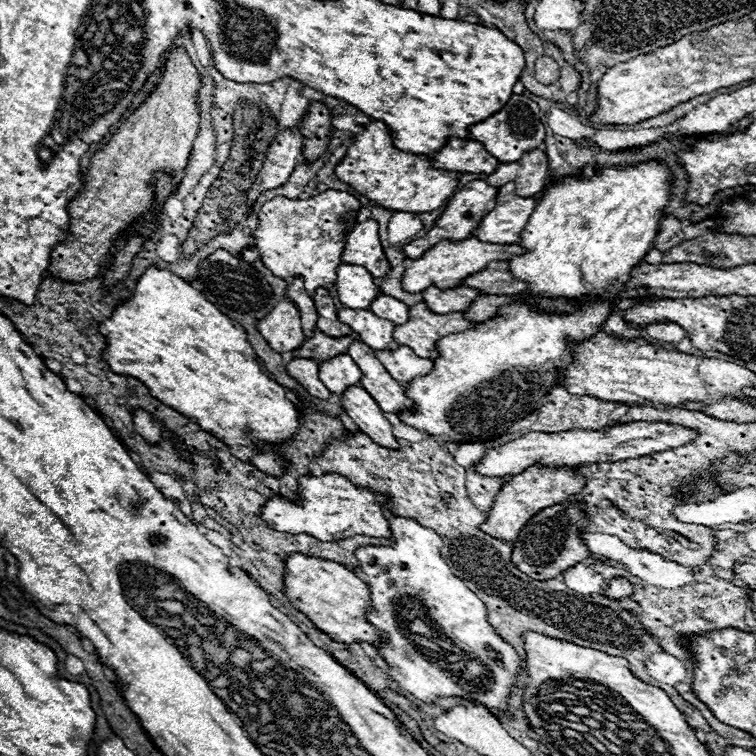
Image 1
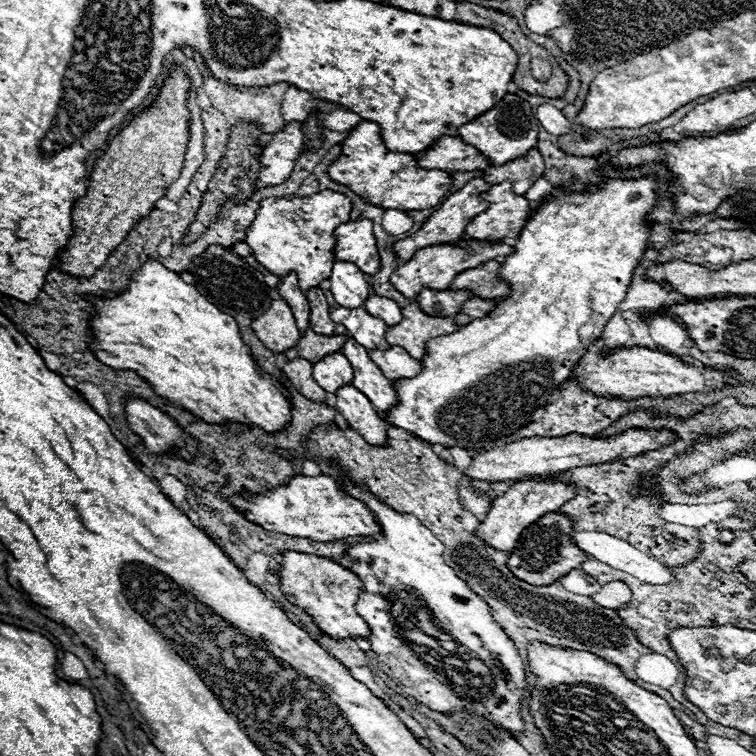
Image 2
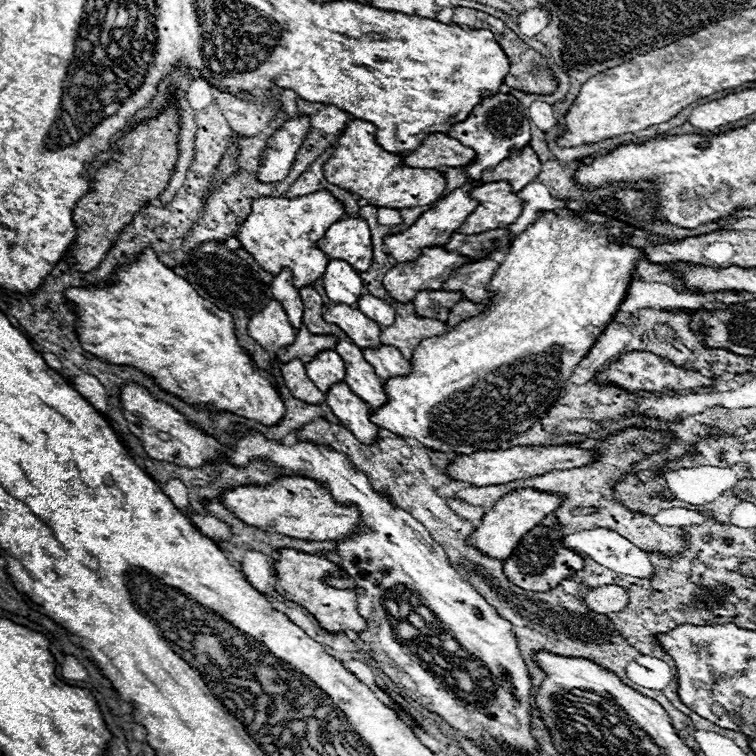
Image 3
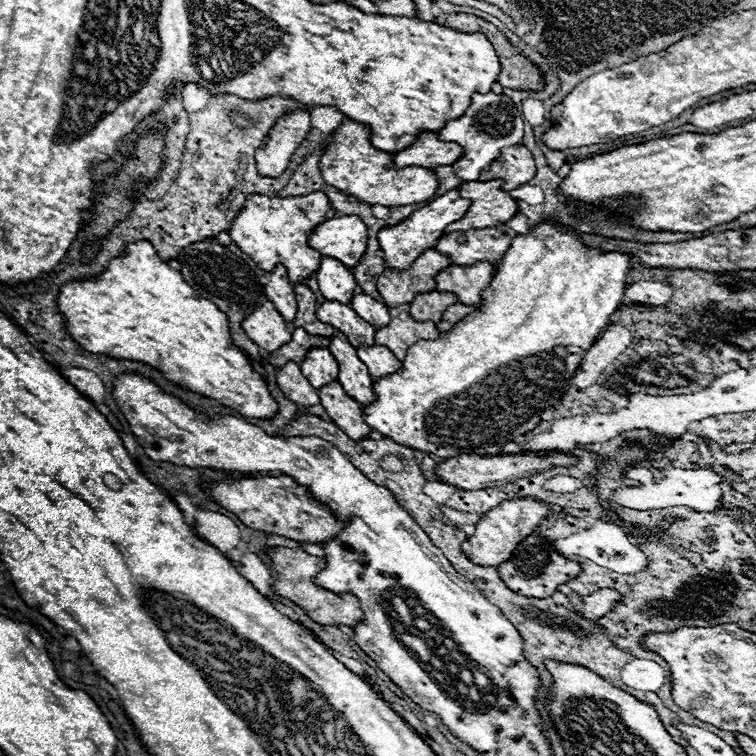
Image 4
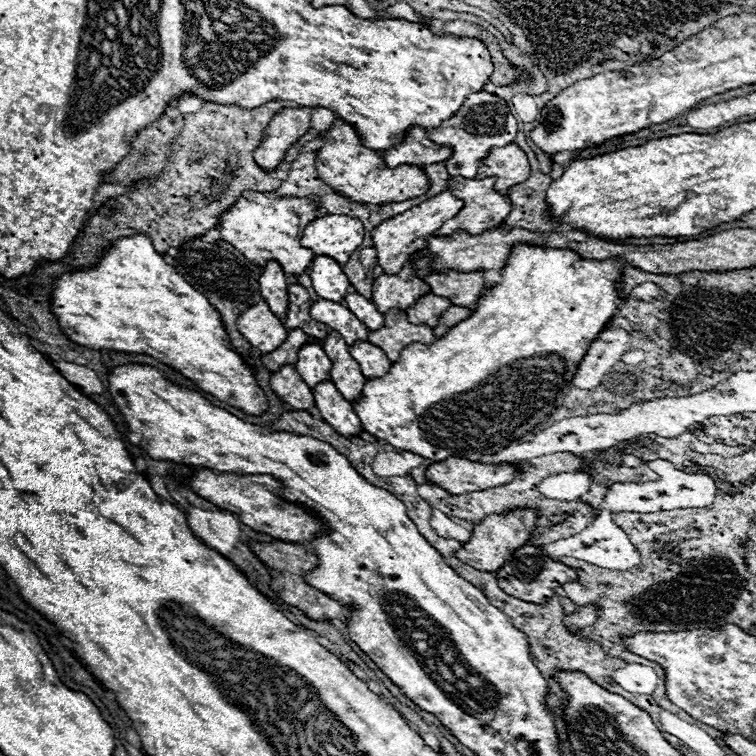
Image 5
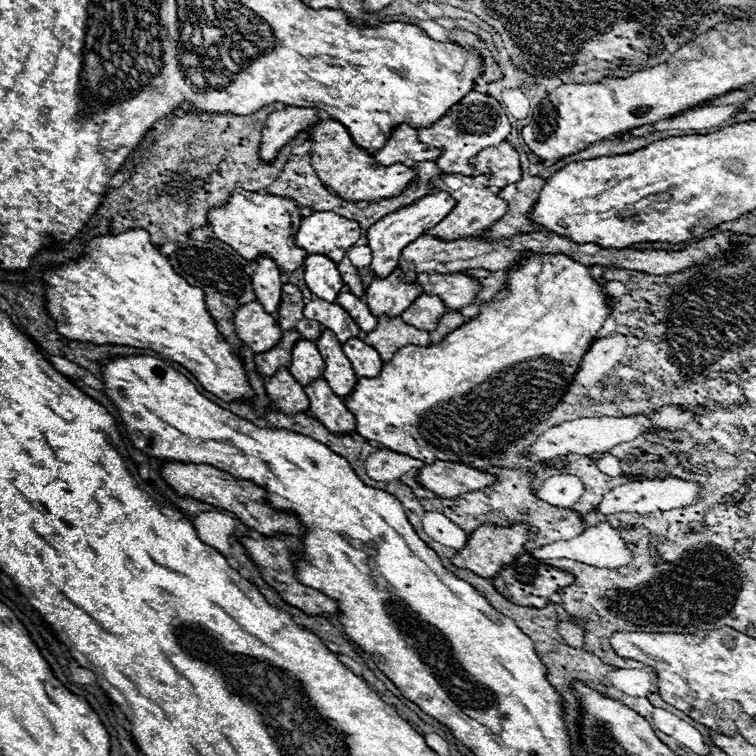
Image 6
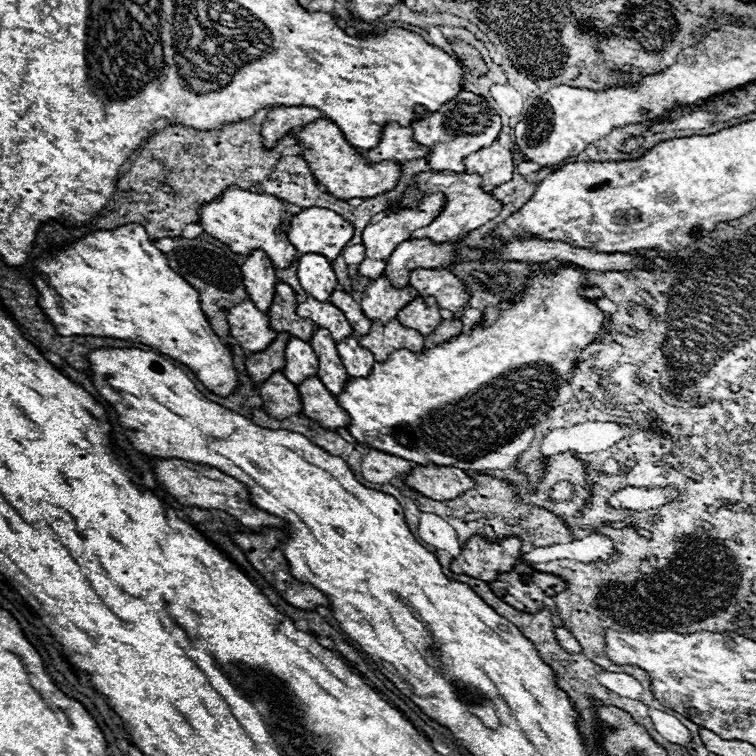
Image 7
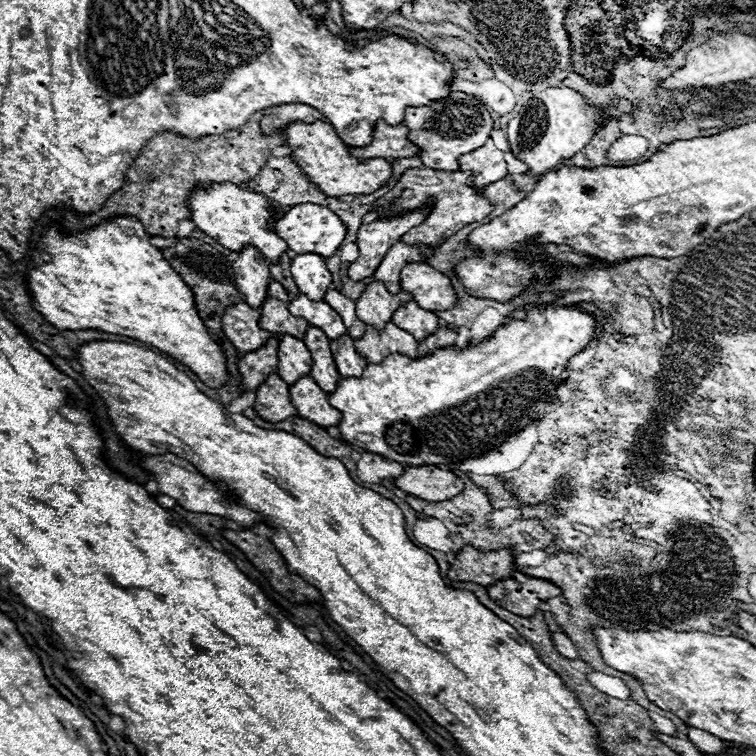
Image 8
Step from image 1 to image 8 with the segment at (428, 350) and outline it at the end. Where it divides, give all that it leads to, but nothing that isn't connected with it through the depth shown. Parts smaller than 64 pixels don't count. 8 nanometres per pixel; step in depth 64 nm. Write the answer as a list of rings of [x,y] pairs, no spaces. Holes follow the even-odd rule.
[[[388,322],[382,330],[366,328],[364,336],[354,342],[354,348],[360,356],[366,358],[368,364],[378,364],[382,362],[388,354],[406,354],[408,358],[416,356],[418,342],[412,338],[412,334],[400,330],[392,322]]]

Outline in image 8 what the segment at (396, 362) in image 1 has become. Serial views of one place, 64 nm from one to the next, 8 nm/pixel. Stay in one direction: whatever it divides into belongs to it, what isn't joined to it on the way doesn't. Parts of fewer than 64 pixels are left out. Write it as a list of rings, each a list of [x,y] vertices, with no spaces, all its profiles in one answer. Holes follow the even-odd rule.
[[[350,336],[336,338],[336,342],[330,342],[330,352],[334,356],[336,370],[342,378],[360,376],[364,366],[368,366],[368,362],[354,350],[354,340]]]

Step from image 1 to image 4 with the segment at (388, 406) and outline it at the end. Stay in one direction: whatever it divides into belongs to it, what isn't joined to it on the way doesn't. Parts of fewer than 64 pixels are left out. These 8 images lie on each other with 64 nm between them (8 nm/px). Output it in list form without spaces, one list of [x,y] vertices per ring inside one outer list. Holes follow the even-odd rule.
[[[336,334],[336,338],[332,338],[328,344],[328,350],[338,362],[336,380],[342,384],[344,392],[360,404],[370,404],[374,400],[374,380],[368,374],[368,368],[356,356],[356,348],[352,348],[352,344],[342,334]]]

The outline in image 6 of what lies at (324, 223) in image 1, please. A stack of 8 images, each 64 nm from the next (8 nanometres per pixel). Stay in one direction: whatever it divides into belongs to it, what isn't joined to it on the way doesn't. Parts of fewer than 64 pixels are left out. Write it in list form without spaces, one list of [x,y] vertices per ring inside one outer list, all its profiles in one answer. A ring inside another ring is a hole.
[[[234,190],[224,206],[208,212],[208,228],[218,240],[232,246],[242,258],[256,260],[258,256],[268,256],[282,272],[292,272],[302,266],[306,252],[294,244],[294,222],[290,214],[294,214],[294,220],[298,218],[300,224],[302,214],[296,210],[296,202],[290,198]]]

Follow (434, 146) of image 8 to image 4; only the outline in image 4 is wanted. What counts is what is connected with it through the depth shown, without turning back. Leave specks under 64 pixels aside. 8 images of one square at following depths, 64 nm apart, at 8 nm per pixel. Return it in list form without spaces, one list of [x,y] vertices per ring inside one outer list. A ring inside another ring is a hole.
[[[472,94],[472,106],[468,106],[460,118],[446,122],[436,134],[440,134],[444,142],[460,142],[460,146],[464,146],[464,154],[452,164],[454,174],[462,180],[478,180],[480,170],[488,168],[490,162],[498,158],[500,148],[520,144],[524,136],[524,120],[518,106],[504,94]]]

